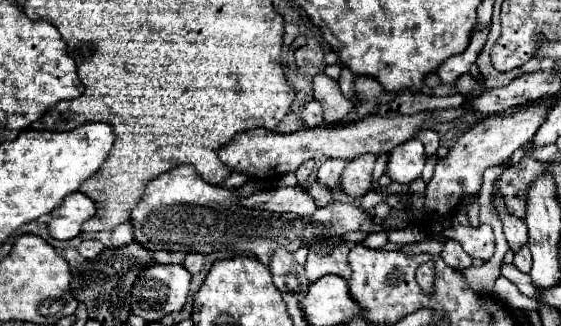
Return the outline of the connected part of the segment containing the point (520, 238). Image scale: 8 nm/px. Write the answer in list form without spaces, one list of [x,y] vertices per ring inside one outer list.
[[[493,198],[493,206],[501,212],[501,220],[503,220],[503,226],[505,226],[505,238],[509,242],[509,248],[513,252],[517,252],[521,246],[527,244],[525,220],[519,220],[519,218],[513,218],[513,216],[505,214],[505,210],[501,210],[501,202],[497,202],[497,198]]]

